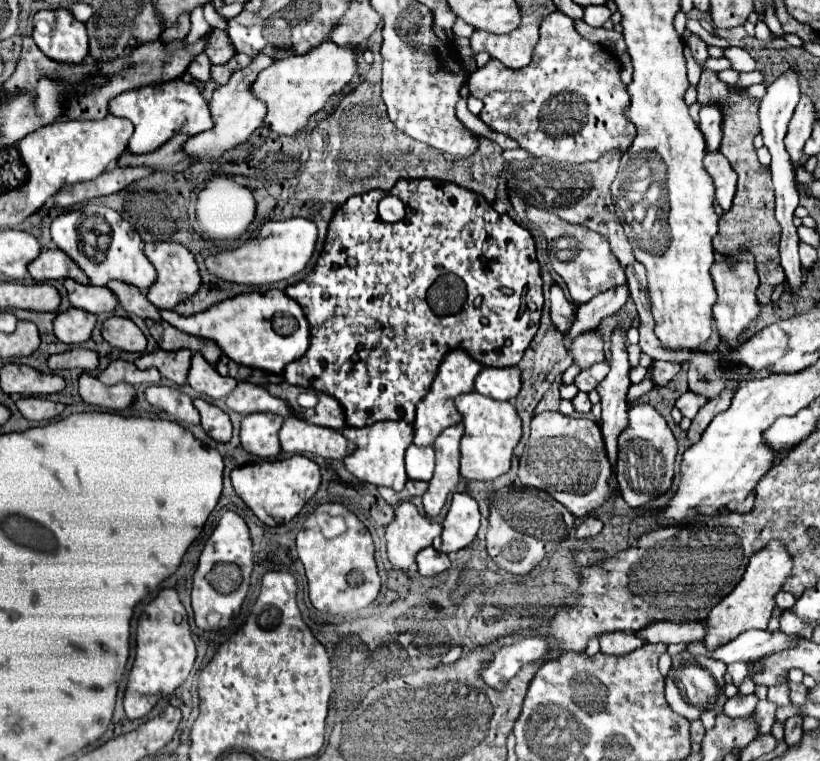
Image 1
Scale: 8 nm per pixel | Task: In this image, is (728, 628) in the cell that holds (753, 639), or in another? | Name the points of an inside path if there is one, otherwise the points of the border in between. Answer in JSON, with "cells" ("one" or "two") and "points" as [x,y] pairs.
{"cells":"two","points":[[703,641],[704,646],[709,651],[713,651],[714,648],[731,642],[740,634],[746,632],[746,630],[768,629]]}

